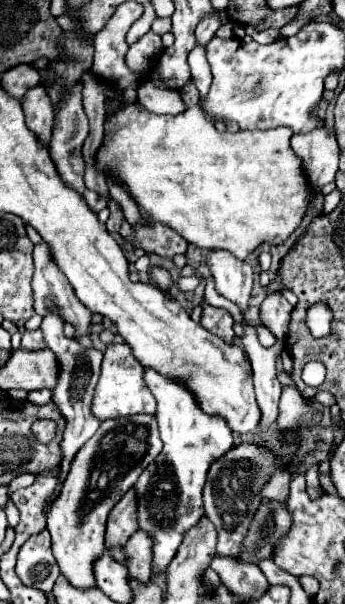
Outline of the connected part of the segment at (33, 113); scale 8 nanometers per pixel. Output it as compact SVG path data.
M41 85L29 89L27 95L21 99L21 105L23 105L23 111L25 111L27 127L37 135L39 143L49 145L49 135L53 131L55 111L51 107L47 91Z

